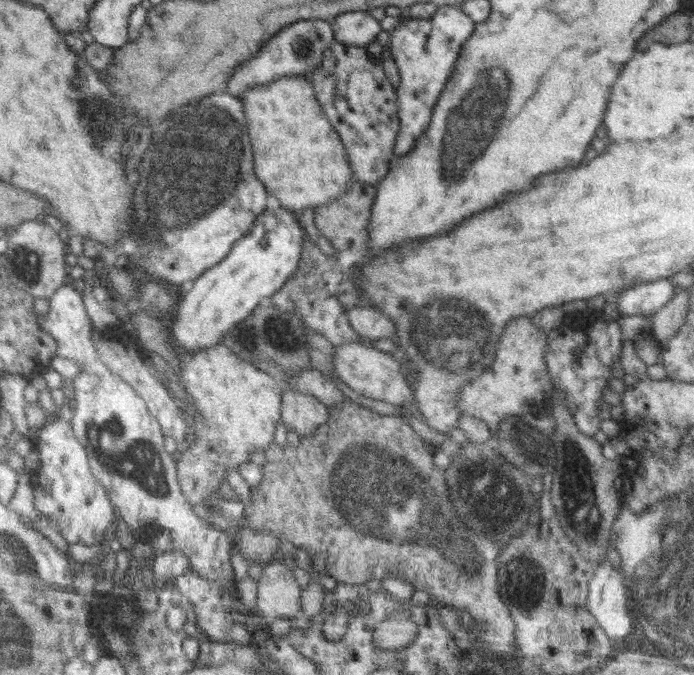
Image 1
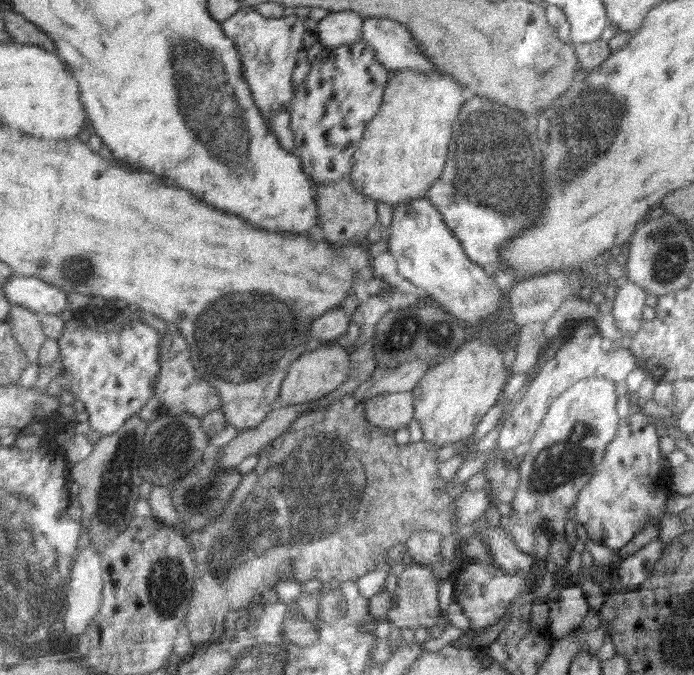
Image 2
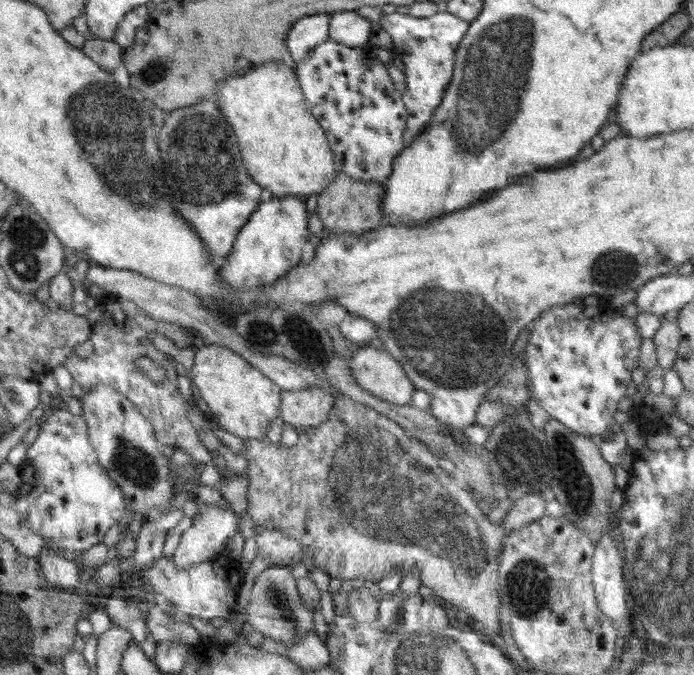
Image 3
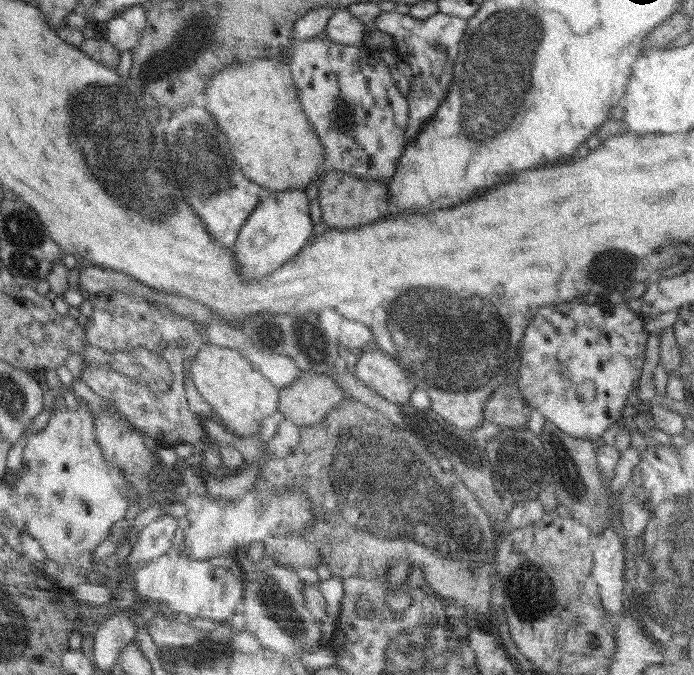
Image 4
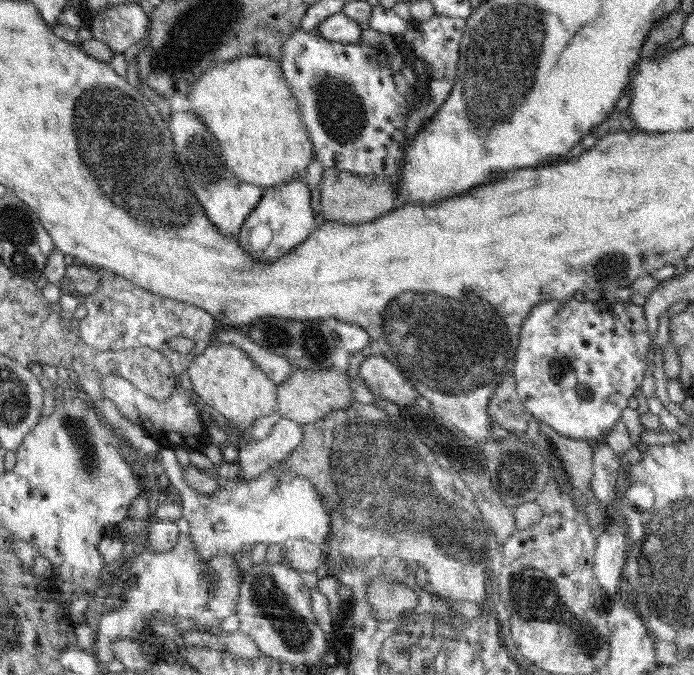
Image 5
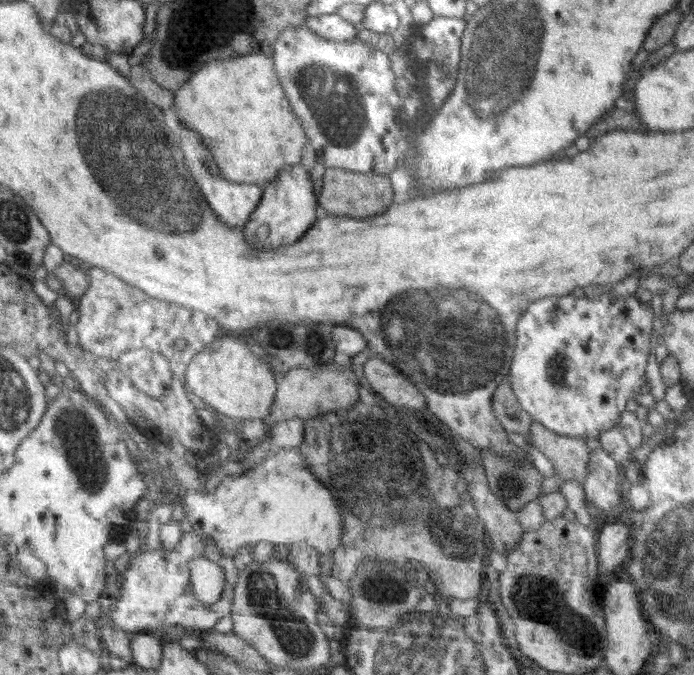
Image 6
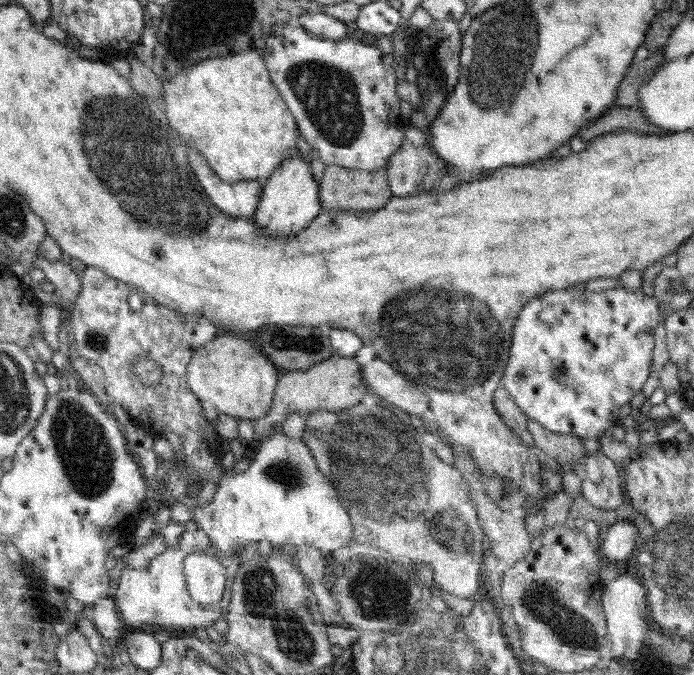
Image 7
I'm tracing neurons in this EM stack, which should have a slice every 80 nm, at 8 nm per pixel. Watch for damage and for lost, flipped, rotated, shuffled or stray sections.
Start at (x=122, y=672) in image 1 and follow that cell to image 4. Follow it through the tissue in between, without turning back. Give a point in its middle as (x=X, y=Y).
(x=117, y=631)

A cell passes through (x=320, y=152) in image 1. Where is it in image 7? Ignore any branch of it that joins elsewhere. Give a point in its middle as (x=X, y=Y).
(x=230, y=108)

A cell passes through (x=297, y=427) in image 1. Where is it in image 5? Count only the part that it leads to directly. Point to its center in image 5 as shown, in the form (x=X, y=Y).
(x=307, y=396)

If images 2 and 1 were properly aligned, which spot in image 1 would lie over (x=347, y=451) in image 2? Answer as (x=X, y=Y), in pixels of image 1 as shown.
(x=346, y=451)

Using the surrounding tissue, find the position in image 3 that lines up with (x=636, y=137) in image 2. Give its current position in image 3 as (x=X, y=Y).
(x=57, y=137)

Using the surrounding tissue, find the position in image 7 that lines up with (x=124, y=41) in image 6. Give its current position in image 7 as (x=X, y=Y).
(x=124, y=41)

